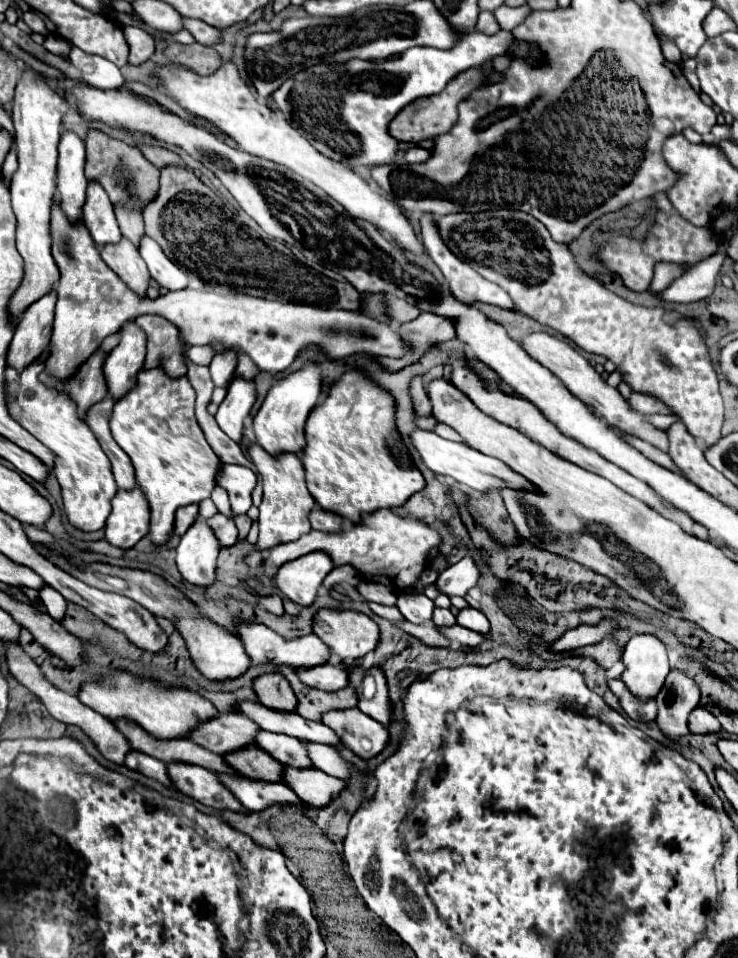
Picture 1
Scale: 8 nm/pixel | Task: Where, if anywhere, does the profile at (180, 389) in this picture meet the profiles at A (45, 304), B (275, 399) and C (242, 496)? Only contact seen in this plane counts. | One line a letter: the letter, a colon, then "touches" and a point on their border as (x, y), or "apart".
A: apart
B: apart
C: touches (217, 474)

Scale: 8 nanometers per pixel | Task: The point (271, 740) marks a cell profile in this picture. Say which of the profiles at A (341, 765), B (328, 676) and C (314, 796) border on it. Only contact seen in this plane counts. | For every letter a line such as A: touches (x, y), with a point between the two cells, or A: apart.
A: touches (306, 753)
B: apart
C: touches (297, 766)

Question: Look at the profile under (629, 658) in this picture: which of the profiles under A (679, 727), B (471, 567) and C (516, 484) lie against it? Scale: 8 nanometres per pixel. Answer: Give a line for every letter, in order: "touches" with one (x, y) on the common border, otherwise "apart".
A: touches (664, 682)
B: apart
C: apart

